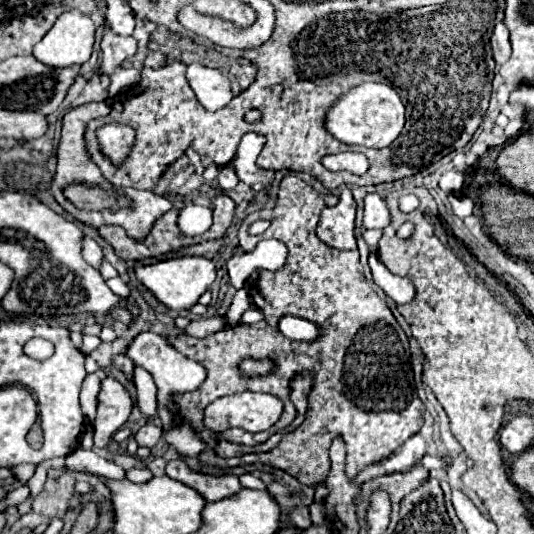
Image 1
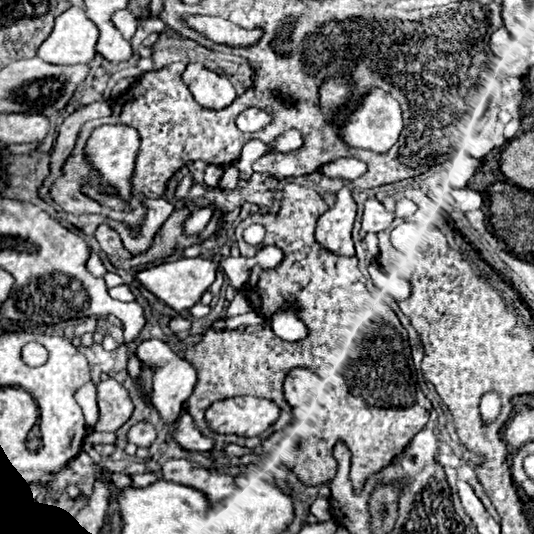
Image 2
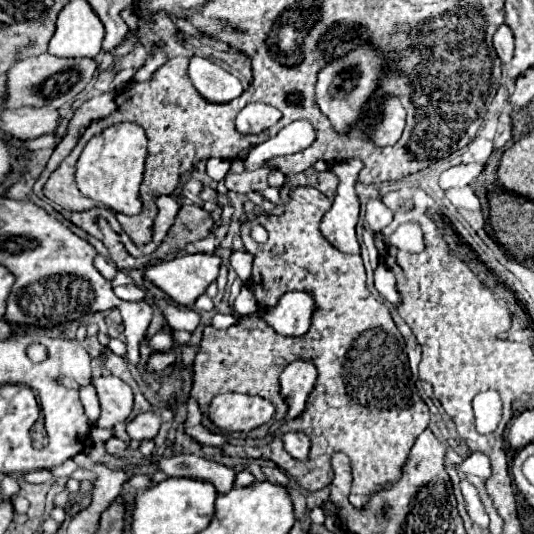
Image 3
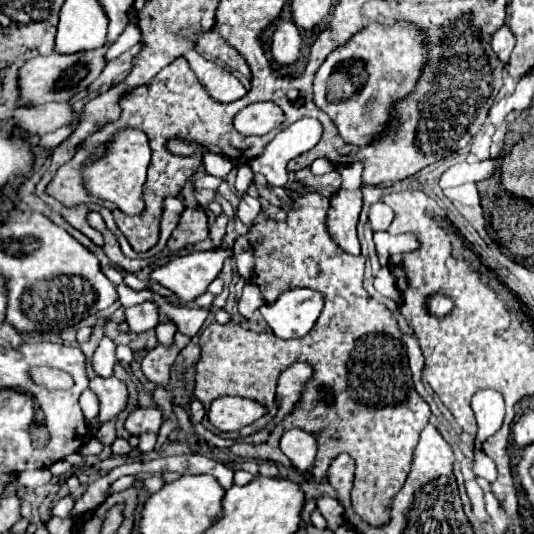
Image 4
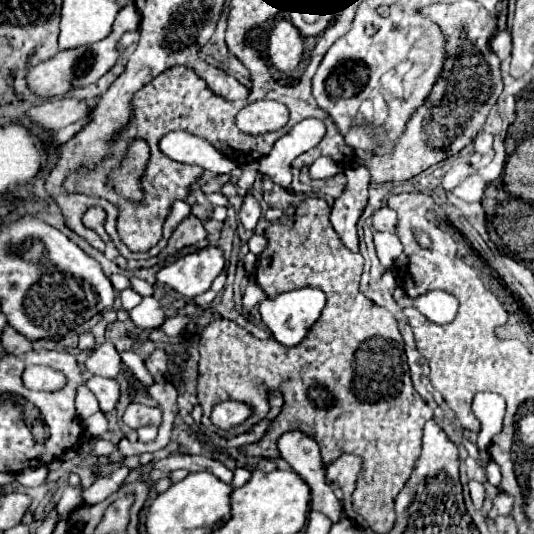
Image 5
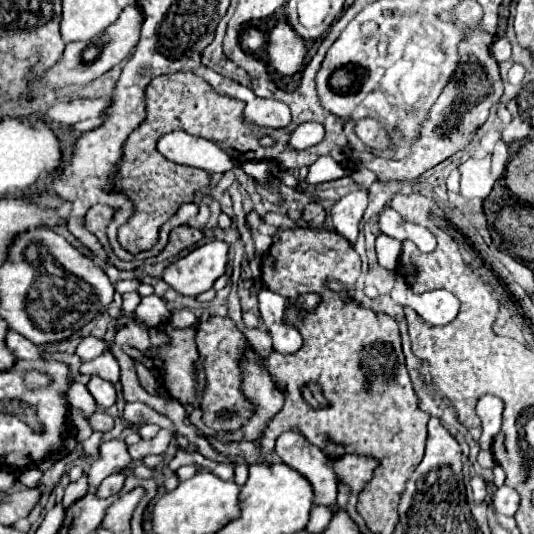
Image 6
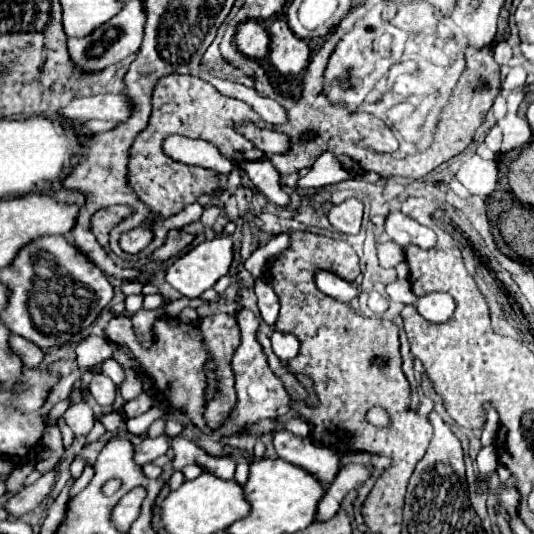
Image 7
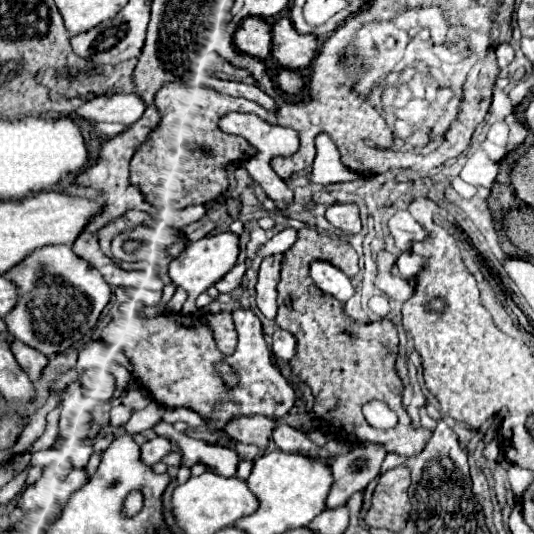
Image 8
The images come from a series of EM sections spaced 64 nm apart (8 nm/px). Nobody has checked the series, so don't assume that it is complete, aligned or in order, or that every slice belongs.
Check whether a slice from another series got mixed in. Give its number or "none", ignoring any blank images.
none

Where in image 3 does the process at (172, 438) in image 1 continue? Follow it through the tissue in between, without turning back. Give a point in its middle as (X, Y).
(194, 427)

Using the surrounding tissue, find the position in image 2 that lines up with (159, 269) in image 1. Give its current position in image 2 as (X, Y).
(157, 273)

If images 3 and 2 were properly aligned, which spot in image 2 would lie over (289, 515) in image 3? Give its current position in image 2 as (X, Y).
(291, 511)

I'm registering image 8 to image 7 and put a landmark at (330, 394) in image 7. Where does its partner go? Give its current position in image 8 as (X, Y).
(331, 391)

